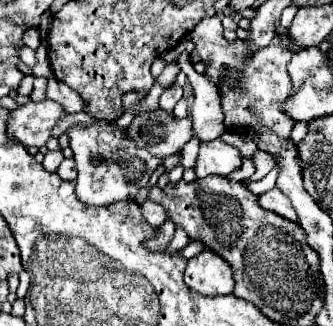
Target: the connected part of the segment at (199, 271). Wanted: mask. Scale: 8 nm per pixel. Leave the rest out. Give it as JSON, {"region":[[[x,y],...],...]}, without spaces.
{"region":[[[202,250],[198,256],[188,260],[184,282],[190,290],[204,296],[220,296],[234,290],[232,268],[224,262],[224,258],[212,254],[212,250]]]}

